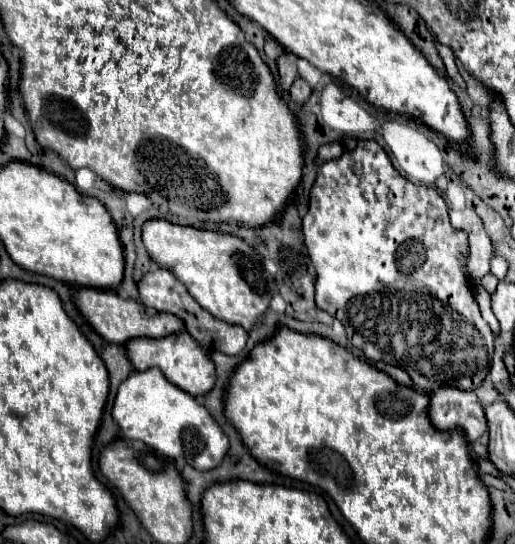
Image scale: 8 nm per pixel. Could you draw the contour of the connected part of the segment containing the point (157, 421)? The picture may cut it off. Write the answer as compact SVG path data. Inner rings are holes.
M160 368L132 372L118 388L112 416L124 438L142 440L164 456L182 458L200 470L216 468L230 448L228 436L210 412L194 396L168 382Z

